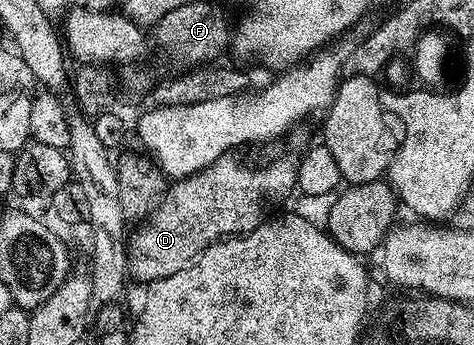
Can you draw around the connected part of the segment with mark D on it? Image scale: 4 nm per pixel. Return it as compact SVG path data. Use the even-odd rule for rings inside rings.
M233 153L222 154L210 166L205 166L199 174L189 174L186 178L179 178L166 191L166 197L158 203L158 209L151 212L149 218L141 223L138 231L133 231L129 239L129 273L134 274L149 284L160 280L164 276L172 276L172 272L180 272L204 248L213 242L220 242L223 238L235 234L252 232L267 217L266 206L286 198L296 190L298 185L299 163L290 158L274 158L263 166L249 166L242 158L234 158Z

